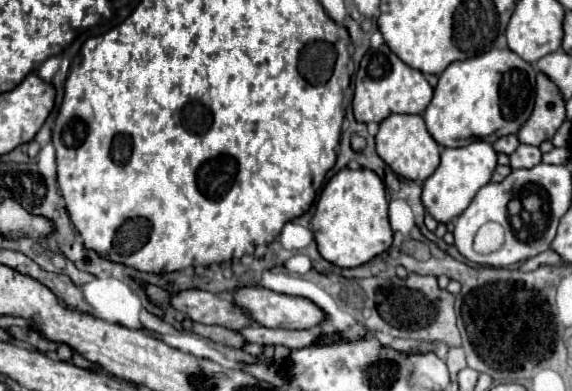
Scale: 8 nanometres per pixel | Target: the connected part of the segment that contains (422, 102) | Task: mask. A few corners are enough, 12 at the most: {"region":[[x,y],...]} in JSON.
{"region":[[387,45],[369,49],[355,75],[357,121],[423,113],[425,75]]}

